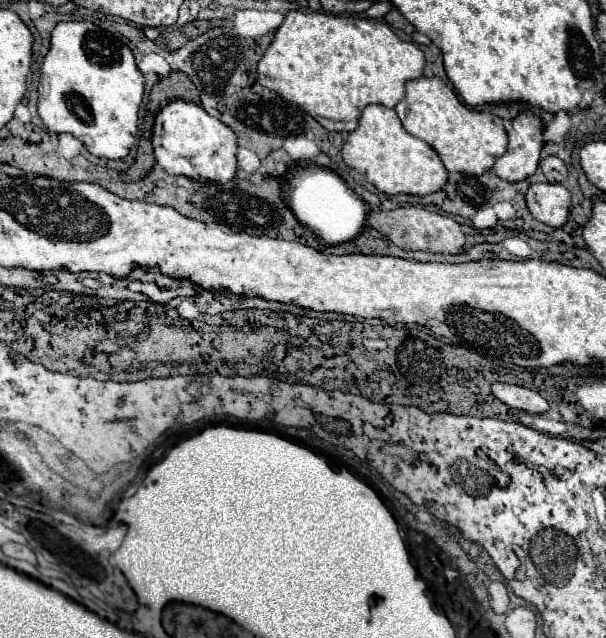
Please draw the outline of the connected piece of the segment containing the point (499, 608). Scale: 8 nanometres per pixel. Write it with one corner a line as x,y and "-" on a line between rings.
491,583
489,585
489,597
491,597
491,607
495,613
507,611
509,595
507,595
507,587
503,583

